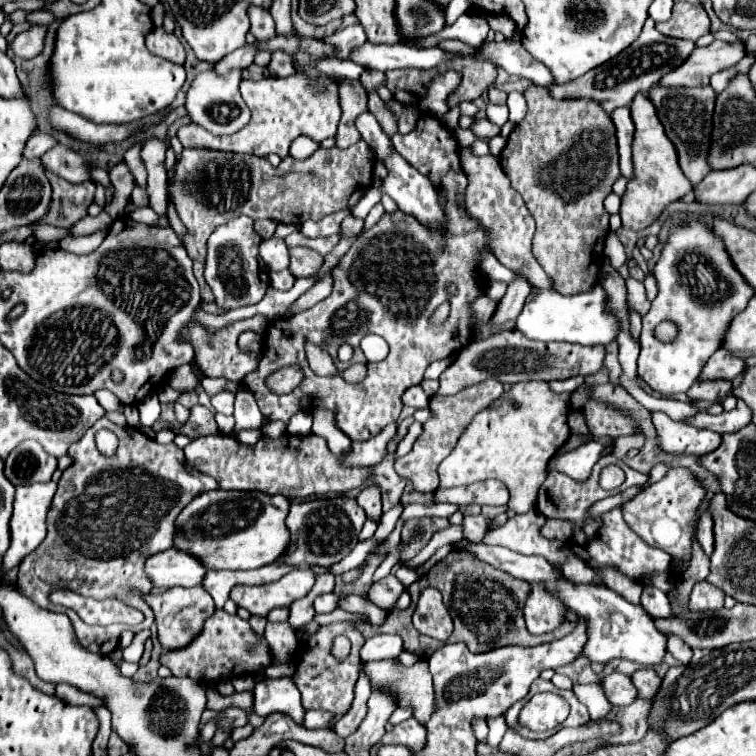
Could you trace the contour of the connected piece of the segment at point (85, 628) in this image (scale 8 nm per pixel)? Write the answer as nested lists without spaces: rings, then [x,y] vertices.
[[[79,617],[71,619],[73,627],[75,627],[75,635],[79,639],[79,643],[93,651],[93,653],[101,653],[101,655],[109,655],[111,651],[117,649],[119,645],[119,635],[123,631],[123,625],[109,625],[109,627],[93,627],[93,625],[85,625]]]

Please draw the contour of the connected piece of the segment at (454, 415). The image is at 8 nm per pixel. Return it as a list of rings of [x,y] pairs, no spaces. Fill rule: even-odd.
[[[487,379],[485,383],[477,383],[473,387],[467,387],[451,397],[431,397],[429,407],[435,411],[435,417],[423,425],[423,433],[415,441],[411,453],[407,453],[407,457],[401,457],[395,461],[397,475],[401,475],[403,479],[409,479],[413,483],[415,491],[421,491],[421,493],[435,491],[439,485],[437,465],[453,451],[459,435],[465,431],[465,427],[471,423],[471,419],[479,411],[489,407],[501,393],[503,393],[503,385],[495,379]]]

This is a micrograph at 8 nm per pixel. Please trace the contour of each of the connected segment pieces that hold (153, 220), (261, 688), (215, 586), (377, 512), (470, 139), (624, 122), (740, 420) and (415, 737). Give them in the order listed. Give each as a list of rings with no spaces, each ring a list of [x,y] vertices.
[[[129,201],[125,213],[135,221],[141,221],[141,223],[147,223],[147,225],[153,225],[153,227],[169,227],[169,217],[167,215],[159,217],[149,205],[147,207],[137,207]]]
[[[279,677],[279,679],[261,679],[255,685],[255,713],[265,717],[273,711],[291,715],[301,723],[301,715],[305,713],[301,705],[299,689],[293,677]]]
[[[265,565],[253,571],[209,571],[203,577],[203,589],[211,593],[215,605],[221,609],[229,599],[229,591],[239,583],[267,583],[271,579],[279,579],[279,575],[287,573],[291,567],[287,565]]]
[[[369,485],[369,487],[361,489],[361,493],[357,495],[357,503],[365,509],[365,513],[369,517],[379,521],[379,517],[381,517],[381,489],[377,485]]]
[[[458,127],[454,132],[454,137],[457,140],[458,144],[462,147],[468,147],[473,144],[476,140],[481,140],[488,142],[488,138],[476,136],[470,129],[462,129]]]
[[[617,107],[611,113],[615,131],[617,131],[617,147],[619,147],[619,167],[621,173],[631,179],[633,163],[631,163],[631,141],[633,141],[633,119],[629,115],[629,107]]]
[[[737,399],[737,407],[733,411],[721,413],[719,419],[707,419],[705,415],[695,415],[693,419],[691,417],[685,419],[687,425],[693,423],[695,427],[717,431],[717,433],[733,433],[733,431],[739,431],[749,421],[751,421],[751,411],[749,411],[749,407],[741,399]]]
[[[411,717],[407,721],[395,725],[393,731],[387,733],[379,745],[389,745],[389,743],[405,745],[411,753],[417,753],[421,747],[425,747],[425,727]]]

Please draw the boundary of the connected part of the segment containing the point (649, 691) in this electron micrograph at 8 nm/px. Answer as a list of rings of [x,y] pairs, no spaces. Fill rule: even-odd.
[[[643,667],[631,675],[631,681],[633,681],[635,689],[639,691],[639,695],[645,697],[647,701],[651,701],[659,689],[661,677],[657,677],[657,673],[651,667]]]

